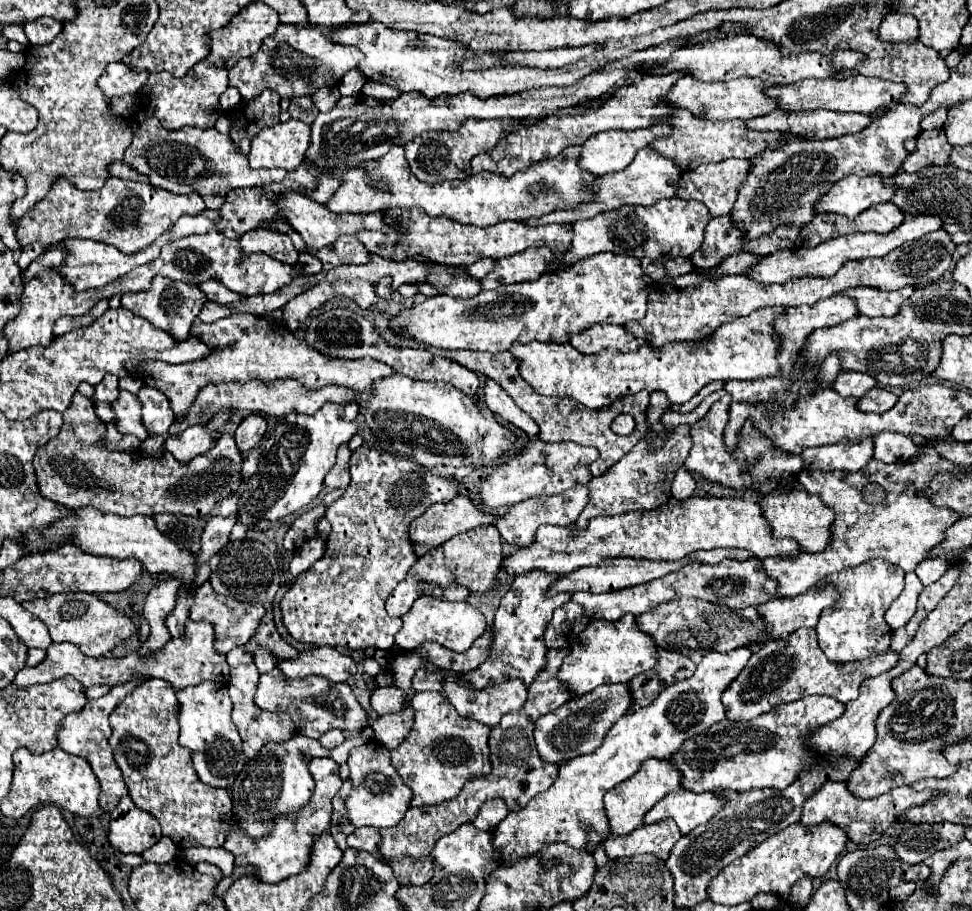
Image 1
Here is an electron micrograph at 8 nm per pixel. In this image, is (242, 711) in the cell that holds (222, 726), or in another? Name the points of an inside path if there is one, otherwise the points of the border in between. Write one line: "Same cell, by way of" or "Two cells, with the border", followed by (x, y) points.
Two cells, with the border (226, 684), (226, 689), (228, 689), (232, 702), (232, 721), (240, 734), (242, 751), (247, 760)

